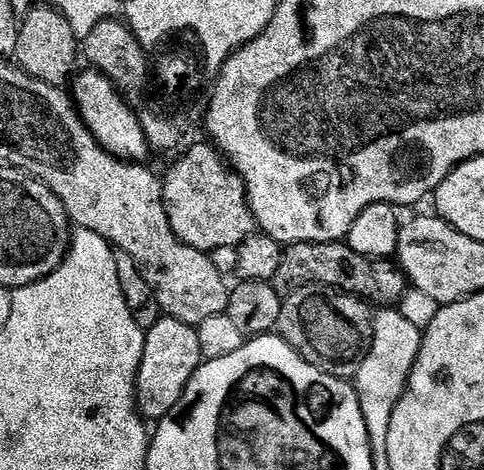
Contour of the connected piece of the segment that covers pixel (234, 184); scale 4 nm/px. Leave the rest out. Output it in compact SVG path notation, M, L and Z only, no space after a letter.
M197 143L186 153L177 158L178 161L162 181L162 198L164 199L164 211L168 215L168 223L172 231L178 236L179 241L183 241L188 247L192 247L201 253L210 254L216 251L216 247L232 247L237 249L248 235L256 231L254 212L250 209L250 204L246 198L246 188L240 176L229 161L218 152L217 148L210 143Z

